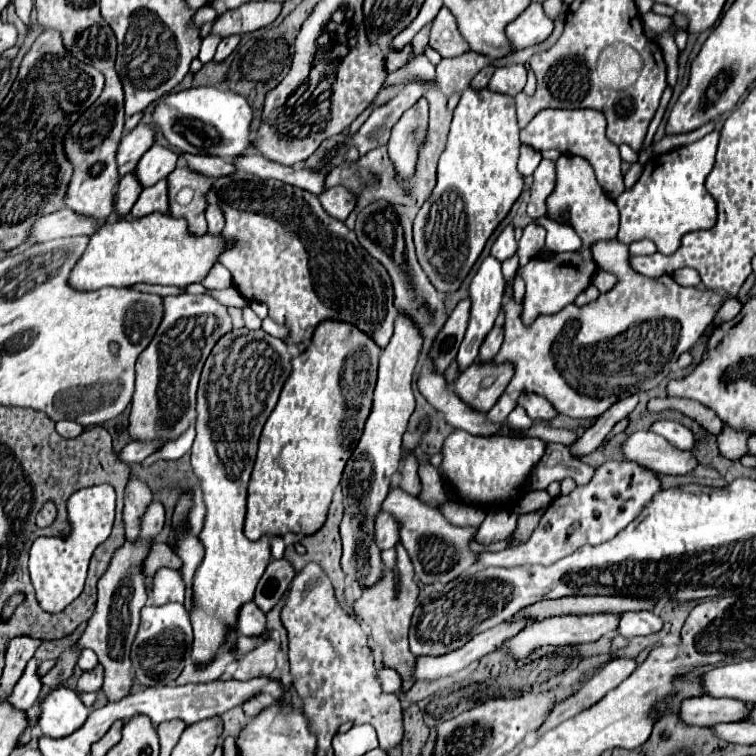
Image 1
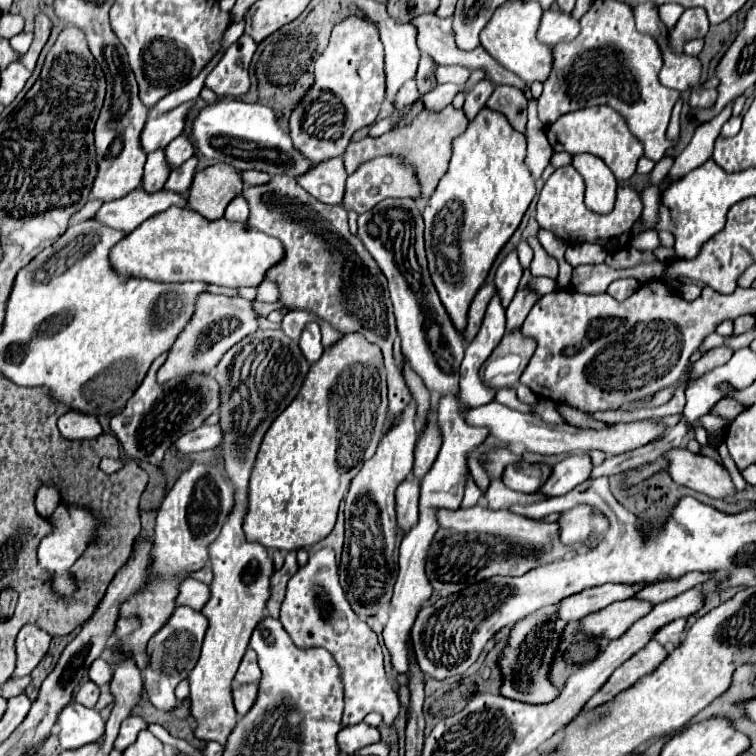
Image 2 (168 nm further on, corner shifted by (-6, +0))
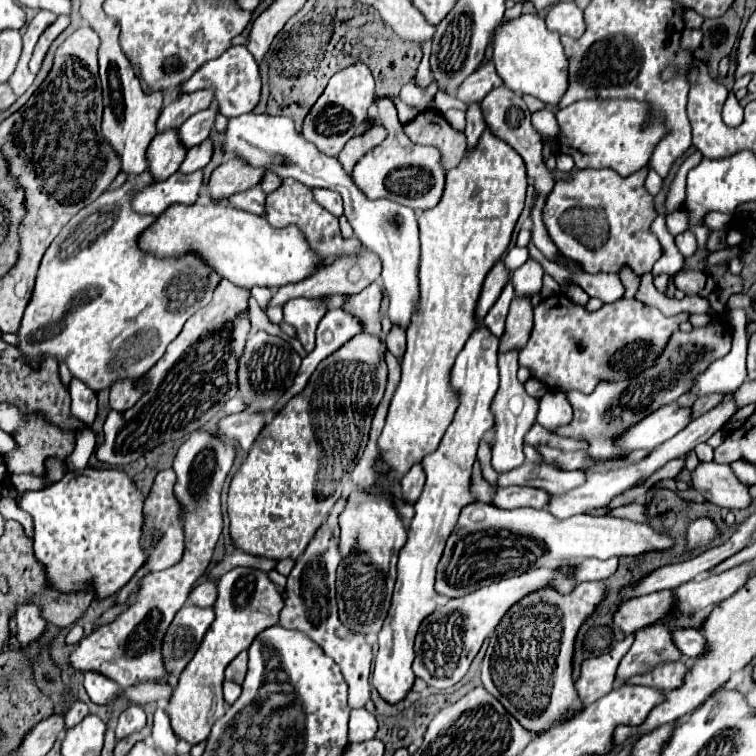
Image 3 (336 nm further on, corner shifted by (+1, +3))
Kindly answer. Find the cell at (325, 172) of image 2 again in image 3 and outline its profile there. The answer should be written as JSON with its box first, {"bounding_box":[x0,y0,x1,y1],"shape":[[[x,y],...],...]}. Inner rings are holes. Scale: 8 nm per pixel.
{"bounding_box":[313,188,343,216],"shape":[[[313,188],[313,194],[315,194],[315,200],[327,208],[333,216],[341,216],[343,214],[343,202],[341,202],[341,196],[333,190],[325,190],[325,188]]]}

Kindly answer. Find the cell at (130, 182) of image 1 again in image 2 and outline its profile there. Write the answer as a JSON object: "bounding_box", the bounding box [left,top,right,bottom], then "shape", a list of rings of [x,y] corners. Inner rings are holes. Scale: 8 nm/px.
{"bounding_box":[142,149,170,193],"shape":[[[164,149],[148,153],[148,159],[144,165],[144,177],[142,177],[144,191],[148,191],[148,193],[160,191],[164,187],[168,175],[170,175],[170,169],[164,159]]]}

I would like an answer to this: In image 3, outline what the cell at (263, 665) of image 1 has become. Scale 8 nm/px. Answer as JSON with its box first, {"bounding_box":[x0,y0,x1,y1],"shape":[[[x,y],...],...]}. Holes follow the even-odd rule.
{"bounding_box":[225,650,247,684],"shape":[[[243,650],[243,652],[227,666],[225,678],[231,680],[231,682],[235,682],[235,684],[241,684],[243,678],[245,678],[245,674],[247,674],[247,652]]]}

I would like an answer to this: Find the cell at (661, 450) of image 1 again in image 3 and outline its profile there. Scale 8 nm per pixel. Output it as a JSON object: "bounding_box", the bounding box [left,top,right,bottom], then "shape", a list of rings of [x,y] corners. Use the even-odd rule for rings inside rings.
{"bounding_box":[691,462,751,510],"shape":[[[703,462],[697,466],[697,470],[691,474],[695,490],[703,494],[705,500],[729,508],[729,510],[741,510],[751,504],[749,486],[739,482],[739,478],[733,474],[733,470],[725,464],[717,462]]]}

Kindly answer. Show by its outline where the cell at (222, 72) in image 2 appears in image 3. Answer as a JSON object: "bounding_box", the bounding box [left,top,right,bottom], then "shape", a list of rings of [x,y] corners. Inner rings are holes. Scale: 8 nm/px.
{"bounding_box":[179,46,261,118],"shape":[[[231,46],[223,56],[207,62],[201,70],[197,70],[181,86],[179,92],[189,94],[189,92],[195,92],[201,88],[215,88],[215,100],[219,106],[223,106],[223,114],[227,118],[253,112],[253,108],[259,104],[259,96],[261,96],[261,78],[259,78],[259,70],[257,70],[257,64],[255,64],[251,52],[247,52],[245,46]]]}

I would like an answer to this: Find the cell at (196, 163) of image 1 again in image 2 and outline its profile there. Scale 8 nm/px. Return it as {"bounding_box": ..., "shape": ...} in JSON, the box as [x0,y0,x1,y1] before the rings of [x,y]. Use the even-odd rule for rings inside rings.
{"bounding_box":[240,171,270,185],"shape":[[[240,171],[242,179],[244,179],[244,185],[262,185],[262,183],[268,183],[270,181],[270,175],[268,173],[260,173],[260,171]]]}

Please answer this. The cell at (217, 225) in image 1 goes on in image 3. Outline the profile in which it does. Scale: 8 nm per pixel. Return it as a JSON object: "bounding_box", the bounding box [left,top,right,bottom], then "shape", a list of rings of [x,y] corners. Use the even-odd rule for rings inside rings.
{"bounding_box":[229,188,265,216],"shape":[[[249,188],[245,192],[239,192],[239,194],[233,194],[229,198],[229,202],[239,208],[239,210],[247,210],[247,212],[253,212],[253,214],[259,214],[259,216],[265,216],[265,192],[261,188]]]}

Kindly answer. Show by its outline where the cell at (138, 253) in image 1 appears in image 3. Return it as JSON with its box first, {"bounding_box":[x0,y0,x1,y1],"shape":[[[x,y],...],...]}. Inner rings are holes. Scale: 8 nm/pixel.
{"bounding_box":[139,202,321,288],"shape":[[[213,202],[205,206],[171,206],[157,218],[145,236],[141,236],[139,244],[157,256],[181,256],[191,250],[203,256],[213,270],[241,288],[281,288],[309,278],[321,264],[321,258],[309,250],[309,244],[297,226],[271,228],[263,216]]]}

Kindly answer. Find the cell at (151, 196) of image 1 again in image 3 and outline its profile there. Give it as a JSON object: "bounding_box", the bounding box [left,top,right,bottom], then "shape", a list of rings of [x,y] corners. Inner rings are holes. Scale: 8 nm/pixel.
{"bounding_box":[179,138,213,174],"shape":[[[207,138],[205,142],[189,148],[187,158],[183,160],[179,172],[187,172],[187,174],[189,174],[189,172],[195,172],[195,170],[199,170],[199,168],[205,168],[205,166],[209,164],[211,156],[213,156],[213,140]]]}

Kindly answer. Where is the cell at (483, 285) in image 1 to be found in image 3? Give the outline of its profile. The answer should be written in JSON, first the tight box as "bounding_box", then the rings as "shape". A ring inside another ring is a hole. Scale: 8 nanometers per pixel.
{"bounding_box":[371,284,513,704],"shape":[[[507,284],[499,300],[495,302],[495,306],[483,318],[483,326],[471,334],[465,348],[459,352],[451,372],[451,386],[459,392],[461,404],[445,436],[441,438],[437,450],[427,454],[421,462],[427,474],[427,482],[421,498],[415,504],[415,518],[411,520],[411,526],[407,532],[409,534],[407,544],[399,552],[393,602],[385,618],[385,624],[379,632],[379,652],[375,656],[375,670],[371,680],[371,686],[379,692],[379,696],[387,704],[397,704],[405,700],[413,688],[413,682],[415,682],[415,674],[411,670],[411,664],[415,660],[413,644],[415,644],[415,636],[417,636],[417,628],[421,626],[421,620],[425,620],[425,616],[429,616],[437,608],[435,604],[437,592],[433,586],[435,586],[435,570],[443,556],[445,540],[457,526],[457,516],[461,514],[461,508],[465,504],[475,502],[475,496],[471,494],[471,472],[473,472],[479,440],[493,426],[491,404],[499,384],[499,372],[497,372],[499,340],[497,338],[501,338],[505,332],[505,318],[507,318],[511,300],[513,300],[513,286]]]}

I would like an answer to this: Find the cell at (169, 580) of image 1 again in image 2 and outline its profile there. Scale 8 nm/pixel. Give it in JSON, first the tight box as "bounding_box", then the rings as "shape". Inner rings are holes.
{"bounding_box":[176,577,210,611],"shape":[[[188,577],[178,587],[176,605],[188,605],[188,607],[200,611],[204,607],[204,603],[208,601],[208,597],[210,597],[210,587]]]}

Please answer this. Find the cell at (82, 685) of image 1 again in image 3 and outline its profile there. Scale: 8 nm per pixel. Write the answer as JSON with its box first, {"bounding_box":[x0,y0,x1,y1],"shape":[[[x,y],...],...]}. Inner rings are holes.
{"bounding_box":[65,702,89,730],"shape":[[[73,702],[73,706],[71,706],[71,710],[65,714],[65,724],[67,724],[67,730],[69,728],[73,728],[75,724],[79,724],[85,716],[87,716],[89,712],[87,712],[87,706],[83,704],[83,702]]]}

